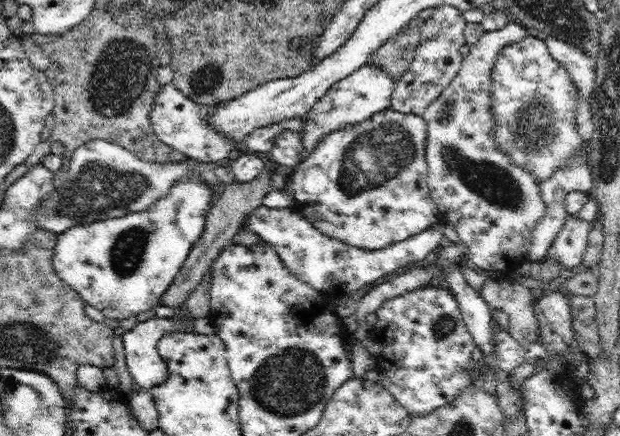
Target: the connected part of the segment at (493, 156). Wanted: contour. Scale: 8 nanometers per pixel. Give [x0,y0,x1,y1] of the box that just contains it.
[420,21,545,278]

